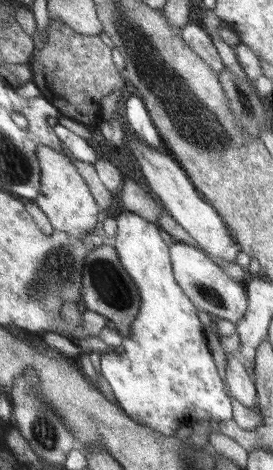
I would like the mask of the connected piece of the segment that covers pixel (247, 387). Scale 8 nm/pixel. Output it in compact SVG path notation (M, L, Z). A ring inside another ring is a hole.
M228 354L225 381L229 384L231 396L239 400L245 407L257 408L257 387L239 356Z

